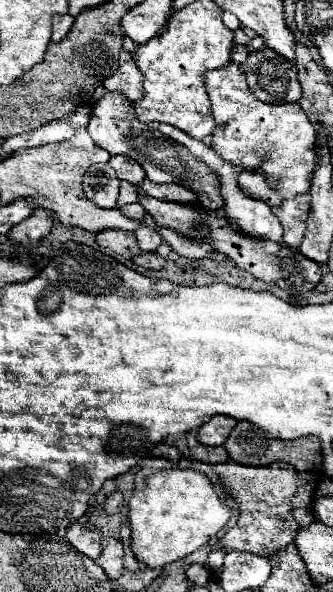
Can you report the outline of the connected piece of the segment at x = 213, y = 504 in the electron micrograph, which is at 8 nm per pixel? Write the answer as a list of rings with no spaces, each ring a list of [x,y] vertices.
[[[144,467],[136,473],[136,489],[128,501],[128,521],[132,529],[130,547],[138,563],[160,569],[168,563],[184,559],[198,547],[206,545],[228,519],[230,509],[222,505],[204,473],[180,467]]]

